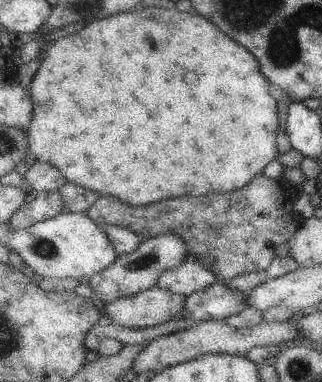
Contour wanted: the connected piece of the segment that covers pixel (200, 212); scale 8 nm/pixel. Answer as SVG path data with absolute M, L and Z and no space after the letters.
M262 174L241 190L214 193L208 197L204 195L200 199L198 197L168 199L168 201L148 205L148 207L124 203L120 197L102 197L87 214L101 227L106 224L124 226L148 239L168 234L179 236L187 243L189 253L196 255L197 260L202 262L206 269L213 270L217 279L224 282L242 277L246 273L254 273L254 271L269 271L278 257L278 253L276 253L278 247L284 243L288 245L305 225L306 219L296 211L298 199L300 199L300 195L296 187L287 182L285 177L271 179Z

